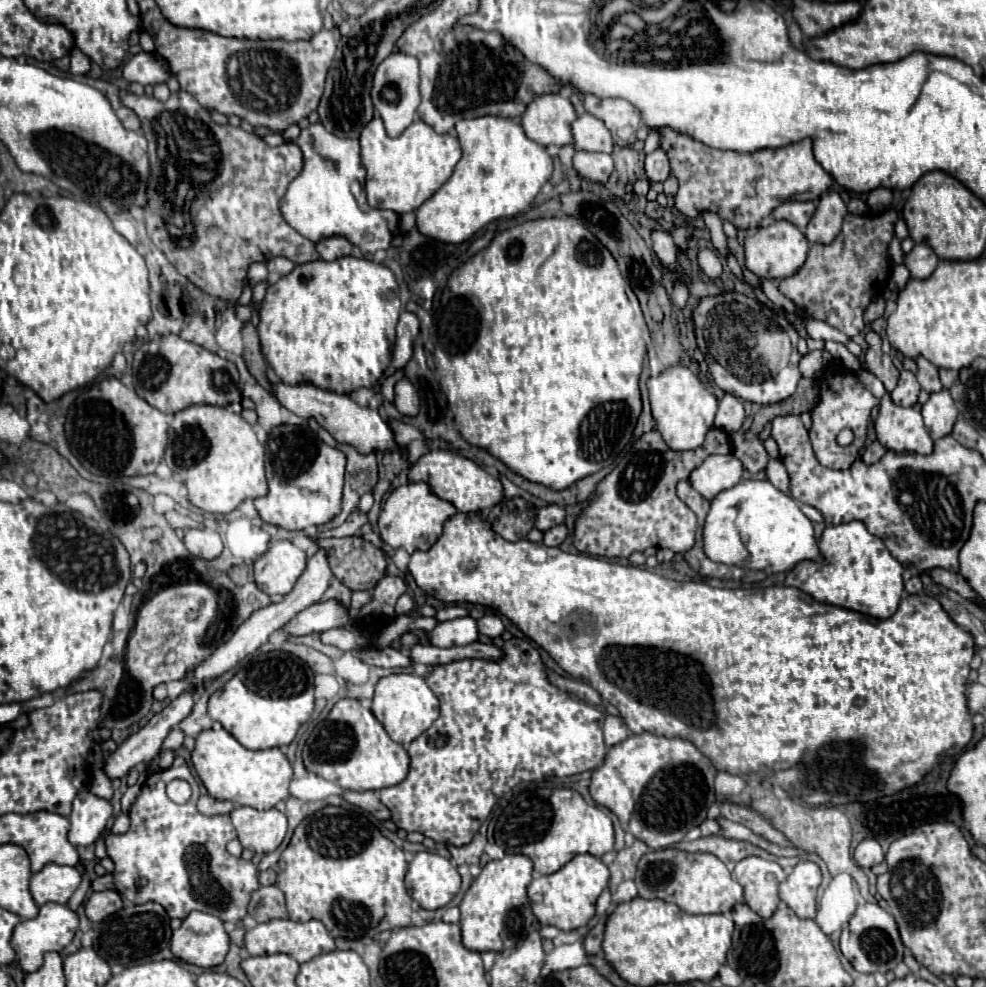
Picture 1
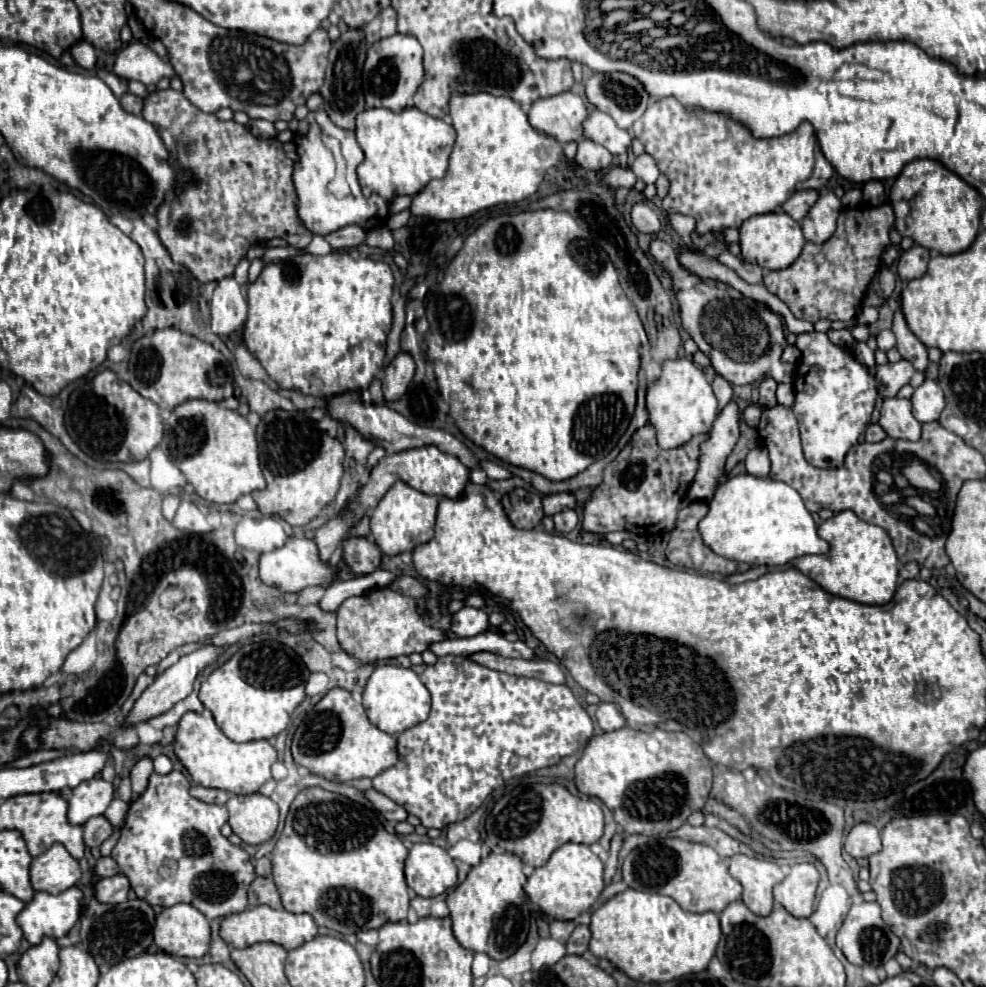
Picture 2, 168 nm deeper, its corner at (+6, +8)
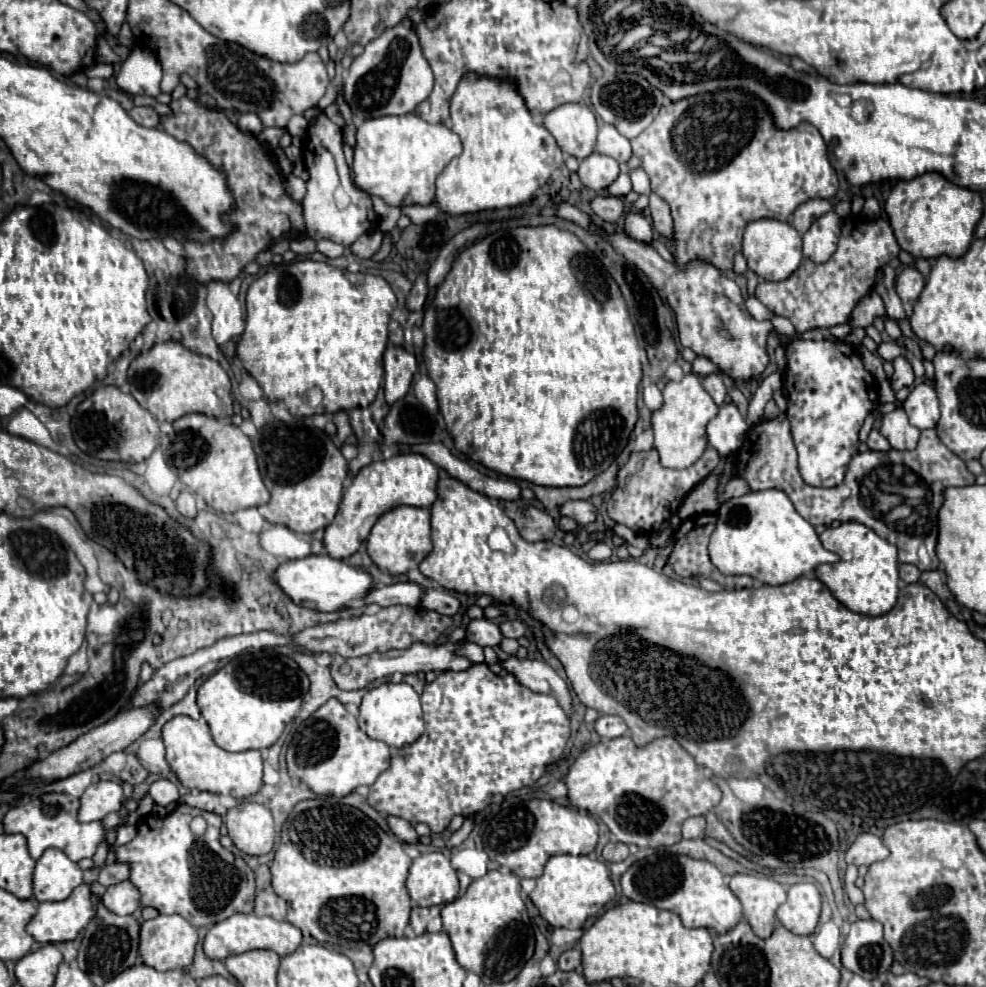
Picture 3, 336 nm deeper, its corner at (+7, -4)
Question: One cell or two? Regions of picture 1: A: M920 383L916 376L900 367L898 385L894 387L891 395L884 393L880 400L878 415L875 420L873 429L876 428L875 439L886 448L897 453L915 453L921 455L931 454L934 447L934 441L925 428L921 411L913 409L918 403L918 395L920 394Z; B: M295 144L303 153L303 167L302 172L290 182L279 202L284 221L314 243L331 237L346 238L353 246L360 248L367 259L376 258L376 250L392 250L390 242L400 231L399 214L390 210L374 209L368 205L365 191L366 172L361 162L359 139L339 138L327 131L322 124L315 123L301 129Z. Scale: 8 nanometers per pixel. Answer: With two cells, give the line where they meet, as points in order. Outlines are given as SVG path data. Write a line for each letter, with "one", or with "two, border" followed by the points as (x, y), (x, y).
A: two, border (891, 395), (890, 398), (898, 405), (912, 407)
B: one

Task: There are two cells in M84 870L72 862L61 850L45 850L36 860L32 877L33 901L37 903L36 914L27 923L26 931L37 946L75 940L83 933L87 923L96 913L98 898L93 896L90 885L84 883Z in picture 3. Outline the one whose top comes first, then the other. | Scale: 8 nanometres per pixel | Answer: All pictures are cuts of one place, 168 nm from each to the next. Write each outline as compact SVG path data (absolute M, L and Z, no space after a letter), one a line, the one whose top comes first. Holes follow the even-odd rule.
M45 850L36 860L32 877L33 901L59 902L84 883L84 870L61 850Z
M82 883L71 892L69 898L59 902L40 902L36 905L37 911L33 918L27 923L26 931L34 938L37 946L43 944L55 944L75 940L83 933L87 923L92 920L96 913L98 898L93 896L90 885Z

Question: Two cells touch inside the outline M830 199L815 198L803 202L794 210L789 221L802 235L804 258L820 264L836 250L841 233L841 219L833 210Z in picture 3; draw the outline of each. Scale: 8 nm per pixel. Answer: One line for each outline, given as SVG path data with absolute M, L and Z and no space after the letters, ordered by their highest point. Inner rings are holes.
M815 198L803 202L799 207L794 210L789 221L793 228L799 232L800 235L805 234L815 219L827 214L827 211L833 209L833 202L830 199Z
M833 209L815 219L809 230L802 234L804 258L816 264L826 262L836 250L841 228L841 219Z

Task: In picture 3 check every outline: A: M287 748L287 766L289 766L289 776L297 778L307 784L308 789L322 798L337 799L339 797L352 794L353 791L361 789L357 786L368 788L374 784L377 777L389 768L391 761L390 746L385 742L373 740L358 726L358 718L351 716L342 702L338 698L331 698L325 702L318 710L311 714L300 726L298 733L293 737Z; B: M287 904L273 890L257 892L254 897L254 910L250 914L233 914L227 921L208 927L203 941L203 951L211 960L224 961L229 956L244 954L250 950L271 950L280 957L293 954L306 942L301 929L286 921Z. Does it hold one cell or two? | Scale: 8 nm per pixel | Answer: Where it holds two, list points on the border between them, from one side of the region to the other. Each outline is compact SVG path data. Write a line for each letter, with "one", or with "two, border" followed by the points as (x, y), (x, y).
A: one
B: two, border (253, 913), (269, 915), (285, 920)

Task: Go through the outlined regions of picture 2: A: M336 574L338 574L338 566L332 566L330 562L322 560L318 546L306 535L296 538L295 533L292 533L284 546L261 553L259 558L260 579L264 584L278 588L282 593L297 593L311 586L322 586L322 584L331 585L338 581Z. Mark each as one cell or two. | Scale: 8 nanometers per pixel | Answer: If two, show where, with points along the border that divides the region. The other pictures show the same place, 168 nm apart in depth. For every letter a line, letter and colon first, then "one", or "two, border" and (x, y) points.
A: one

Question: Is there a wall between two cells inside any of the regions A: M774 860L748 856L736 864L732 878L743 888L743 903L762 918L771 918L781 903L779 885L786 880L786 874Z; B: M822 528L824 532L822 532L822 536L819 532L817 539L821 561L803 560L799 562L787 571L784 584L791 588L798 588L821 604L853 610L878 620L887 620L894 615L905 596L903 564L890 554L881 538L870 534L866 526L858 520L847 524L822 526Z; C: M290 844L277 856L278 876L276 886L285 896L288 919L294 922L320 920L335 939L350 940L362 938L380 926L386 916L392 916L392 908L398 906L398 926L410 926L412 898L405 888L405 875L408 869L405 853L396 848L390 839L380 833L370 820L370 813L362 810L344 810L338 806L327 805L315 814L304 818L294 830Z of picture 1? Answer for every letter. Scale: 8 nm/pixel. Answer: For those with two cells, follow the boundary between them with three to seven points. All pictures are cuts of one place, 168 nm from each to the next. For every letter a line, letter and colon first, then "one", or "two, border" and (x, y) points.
A: one
B: one
C: one

